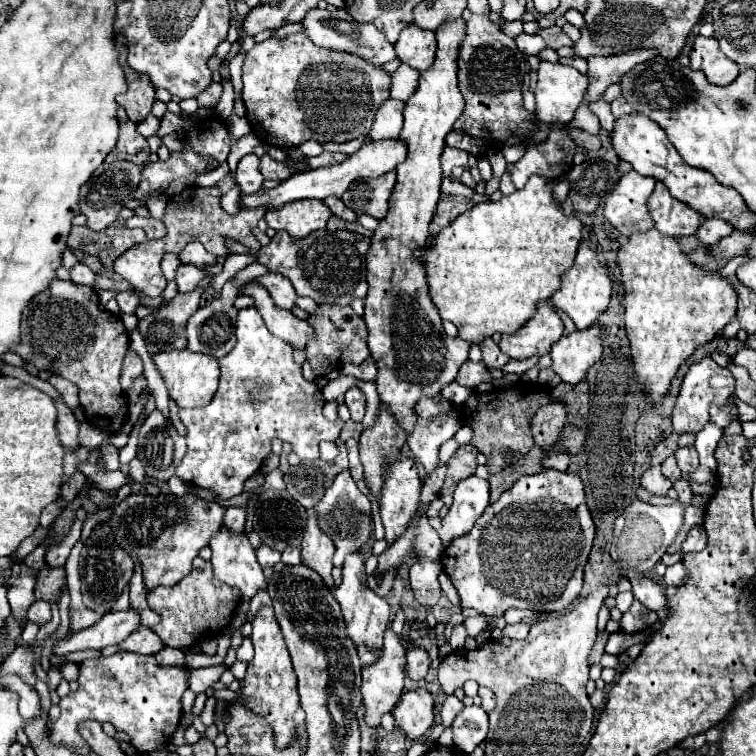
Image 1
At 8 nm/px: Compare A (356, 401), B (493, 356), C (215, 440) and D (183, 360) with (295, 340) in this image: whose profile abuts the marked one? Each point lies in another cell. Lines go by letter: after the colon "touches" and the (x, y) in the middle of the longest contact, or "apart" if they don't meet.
A: apart
B: apart
C: touches (269, 329)
D: apart

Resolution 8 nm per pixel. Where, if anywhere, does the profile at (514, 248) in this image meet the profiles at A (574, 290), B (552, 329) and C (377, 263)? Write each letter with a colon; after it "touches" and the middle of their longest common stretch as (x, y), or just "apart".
A: touches (565, 272)
B: touches (527, 319)
C: touches (426, 278)

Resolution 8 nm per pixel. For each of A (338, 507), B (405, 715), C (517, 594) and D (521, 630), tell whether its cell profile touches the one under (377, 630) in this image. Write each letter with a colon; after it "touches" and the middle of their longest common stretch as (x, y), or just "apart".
A: touches (347, 555)
B: apart
C: apart
D: apart

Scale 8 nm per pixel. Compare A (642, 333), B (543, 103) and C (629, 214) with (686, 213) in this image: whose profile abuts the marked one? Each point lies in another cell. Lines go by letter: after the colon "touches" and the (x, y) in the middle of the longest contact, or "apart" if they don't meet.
A: touches (664, 234)
B: apart
C: touches (647, 206)

